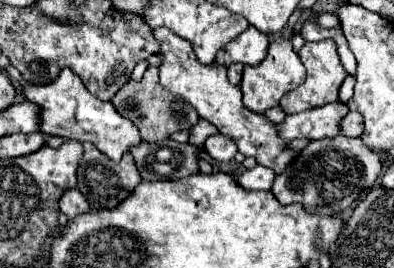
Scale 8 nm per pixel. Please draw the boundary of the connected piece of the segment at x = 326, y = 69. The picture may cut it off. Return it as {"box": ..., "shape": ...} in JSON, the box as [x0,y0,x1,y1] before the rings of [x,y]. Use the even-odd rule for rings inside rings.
{"box":[281,39,347,113],"shape":[[[323,39],[317,43],[305,43],[299,51],[299,57],[307,69],[307,79],[293,91],[289,91],[283,99],[281,99],[281,107],[287,113],[299,113],[311,107],[321,107],[327,103],[335,103],[337,95],[339,95],[339,87],[347,77],[345,67],[339,61],[339,53],[337,53],[337,45],[333,43],[333,39]]]}

